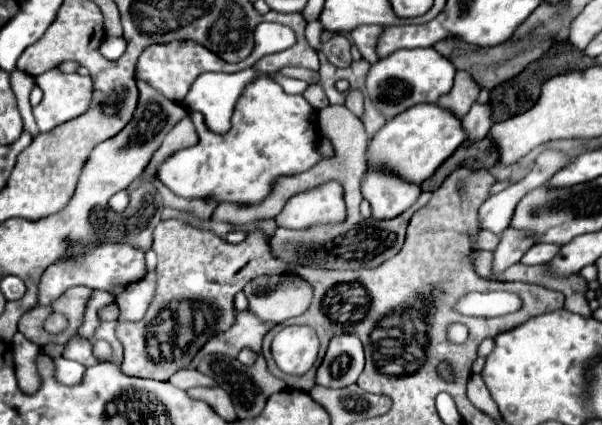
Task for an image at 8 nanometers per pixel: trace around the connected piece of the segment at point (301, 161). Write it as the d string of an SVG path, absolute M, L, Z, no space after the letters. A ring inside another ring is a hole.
M260 76L238 98L228 134L220 136L210 132L200 112L192 112L190 118L200 138L198 144L166 158L158 172L160 182L178 196L258 204L270 194L276 178L304 172L320 162L320 154L316 154L318 130L312 106L304 96L284 94L268 76Z

